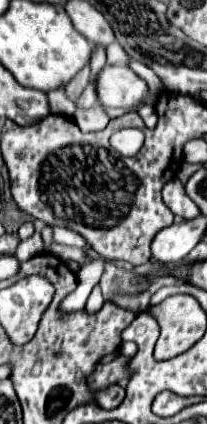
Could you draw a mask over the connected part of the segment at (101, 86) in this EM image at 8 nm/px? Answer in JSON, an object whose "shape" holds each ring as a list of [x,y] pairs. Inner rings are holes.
{"shape":[[[106,65],[96,79],[96,89],[100,103],[106,107],[152,107],[158,99],[158,93],[150,91],[144,79],[140,79],[130,67],[122,65]]]}

